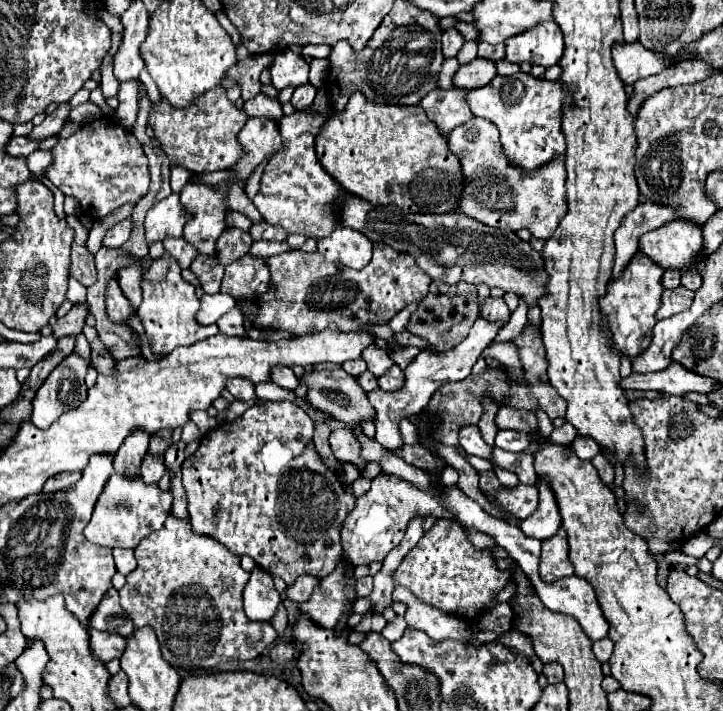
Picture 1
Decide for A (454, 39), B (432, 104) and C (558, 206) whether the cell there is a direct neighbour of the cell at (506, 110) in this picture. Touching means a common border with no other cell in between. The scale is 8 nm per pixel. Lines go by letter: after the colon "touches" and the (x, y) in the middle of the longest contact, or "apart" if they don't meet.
A: apart
B: touches (468, 104)
C: touches (503, 151)

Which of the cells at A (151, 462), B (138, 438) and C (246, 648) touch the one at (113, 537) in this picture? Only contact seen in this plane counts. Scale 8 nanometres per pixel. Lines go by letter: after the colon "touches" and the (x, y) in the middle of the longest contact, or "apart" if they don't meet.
A: touches (146, 482)
B: touches (126, 475)
C: touches (153, 531)

